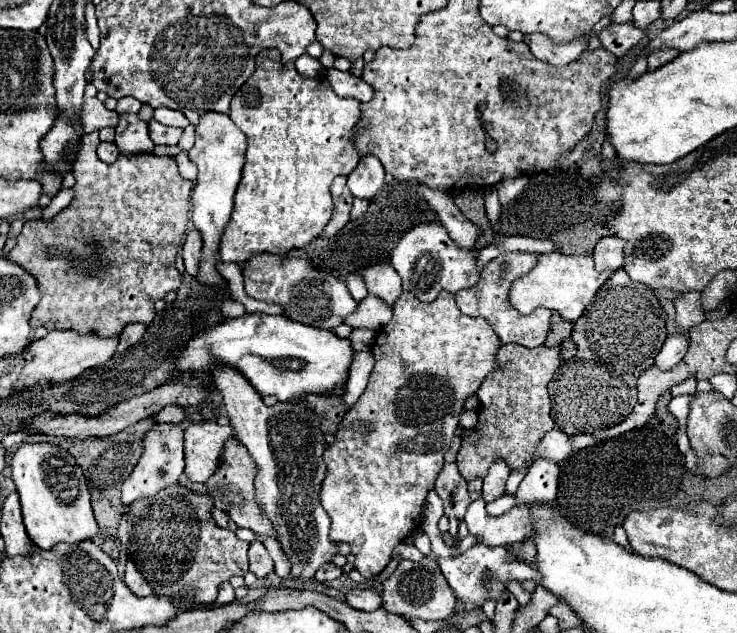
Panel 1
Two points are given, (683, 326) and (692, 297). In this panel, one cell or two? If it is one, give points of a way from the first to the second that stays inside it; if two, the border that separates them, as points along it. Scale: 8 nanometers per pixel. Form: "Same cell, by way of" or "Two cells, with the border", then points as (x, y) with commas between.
Same cell, by way of (682, 311)

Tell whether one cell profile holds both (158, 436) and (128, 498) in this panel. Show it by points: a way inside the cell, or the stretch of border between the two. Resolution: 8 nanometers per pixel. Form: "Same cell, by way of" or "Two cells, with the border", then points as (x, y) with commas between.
Same cell, by way of (138, 485), (133, 493)

